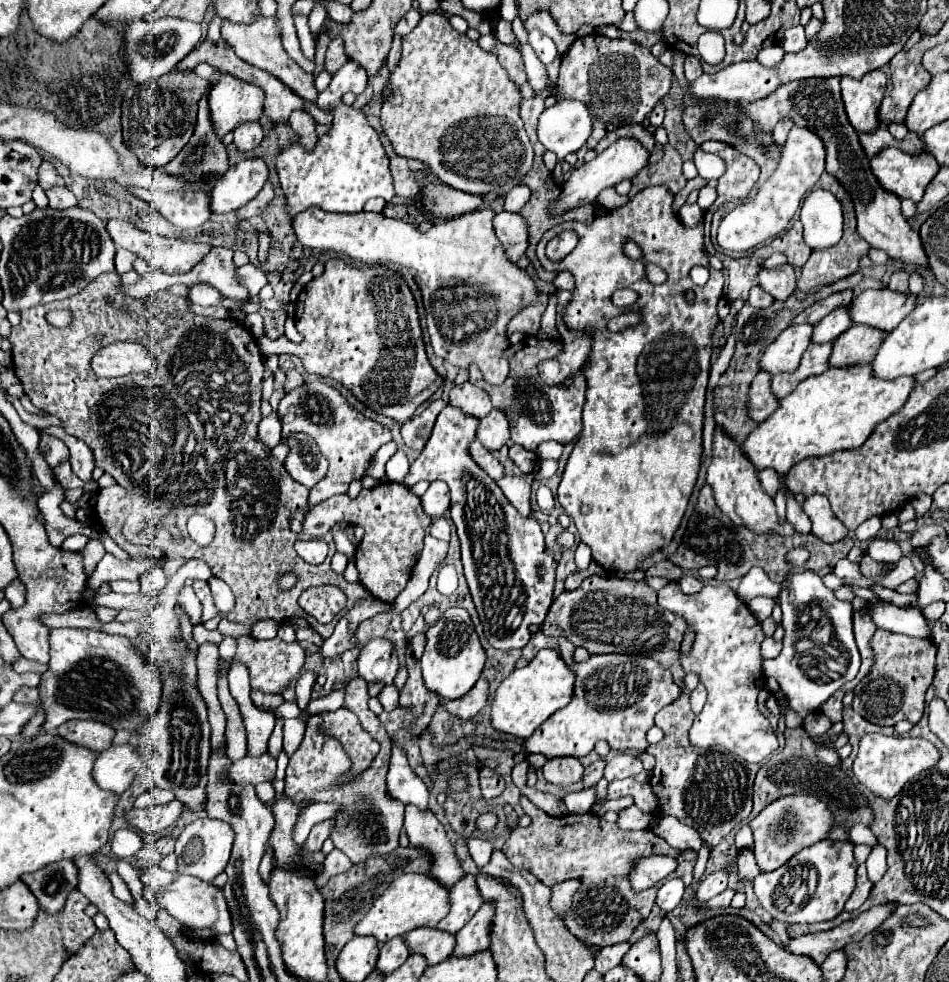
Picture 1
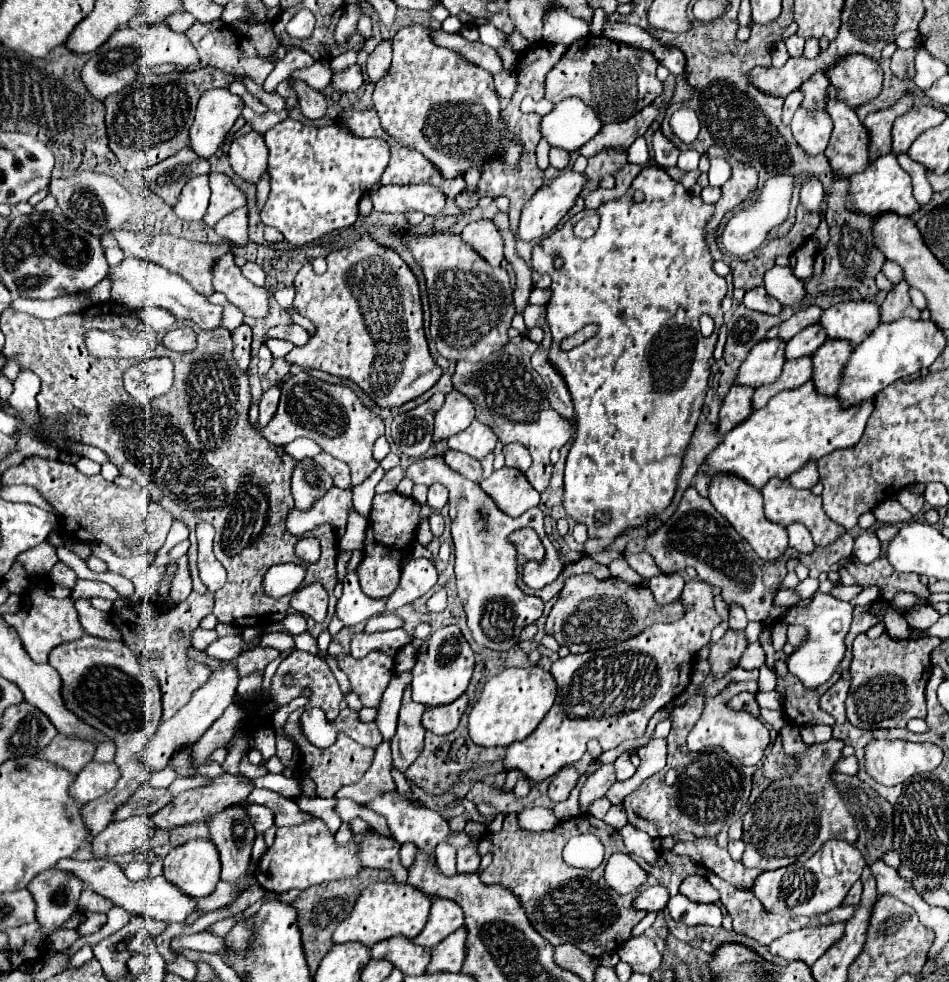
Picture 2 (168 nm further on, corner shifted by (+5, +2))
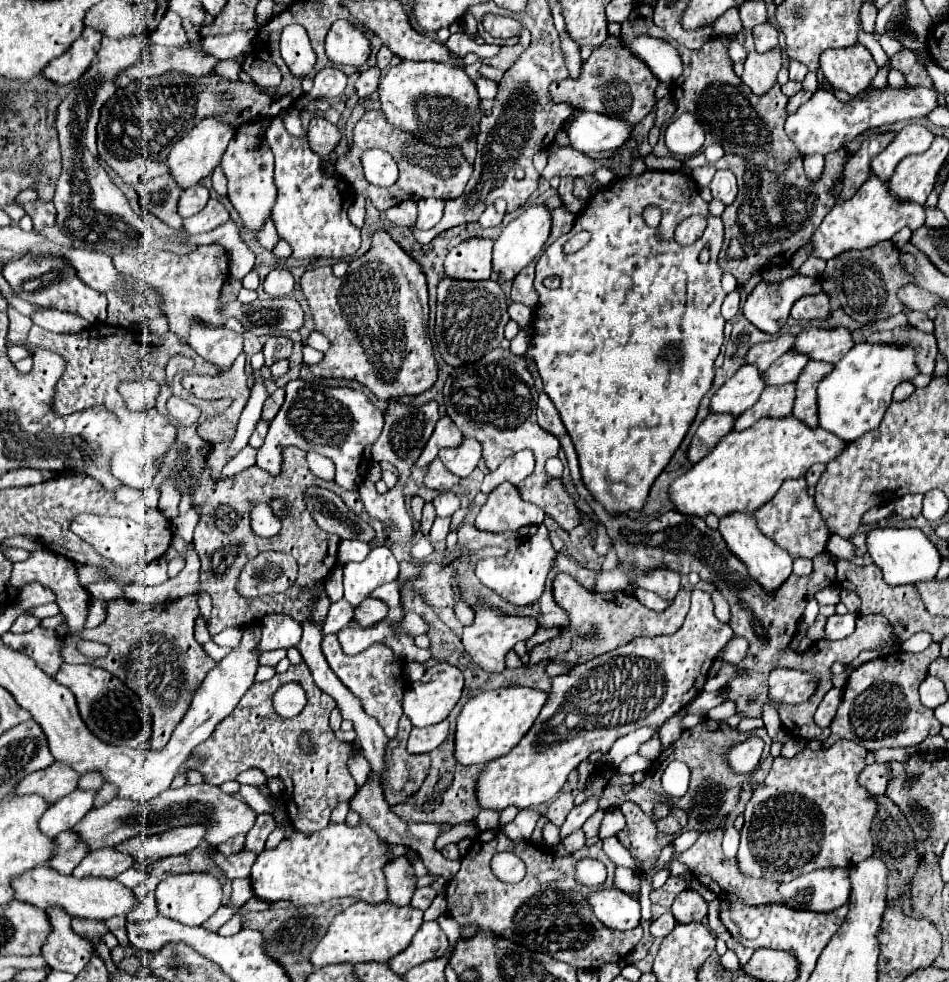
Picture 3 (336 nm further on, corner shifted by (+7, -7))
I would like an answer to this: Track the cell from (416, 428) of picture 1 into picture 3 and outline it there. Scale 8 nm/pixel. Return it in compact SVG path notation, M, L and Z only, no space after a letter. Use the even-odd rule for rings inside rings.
M430 401L422 407L406 407L406 405L398 405L398 403L390 403L388 411L384 413L384 431L378 437L378 441L374 443L372 449L372 461L390 461L396 469L398 469L398 481L406 483L406 479L410 477L412 467L416 465L426 441L430 439L430 433L434 431L434 425L438 421L440 413L438 413L438 403Z

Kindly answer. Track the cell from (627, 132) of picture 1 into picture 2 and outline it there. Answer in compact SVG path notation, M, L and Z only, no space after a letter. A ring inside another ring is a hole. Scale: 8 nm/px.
M606 148L600 154L588 158L588 166L584 170L584 174L588 176L588 186L584 186L580 196L586 198L590 192L600 187L600 180L604 174L614 174L624 164L626 164L626 150Z

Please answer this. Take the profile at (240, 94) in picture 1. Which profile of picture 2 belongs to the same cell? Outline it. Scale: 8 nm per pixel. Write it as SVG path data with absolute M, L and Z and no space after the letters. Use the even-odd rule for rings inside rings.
M230 90L204 92L196 108L194 124L188 130L188 148L192 148L202 158L210 158L224 142L242 108L242 98L230 94Z

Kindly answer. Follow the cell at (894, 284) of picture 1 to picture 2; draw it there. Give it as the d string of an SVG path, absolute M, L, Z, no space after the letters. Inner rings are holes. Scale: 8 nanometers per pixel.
M902 282L894 286L894 292L890 292L880 308L880 318L882 322L892 322L898 318L920 318L920 310L914 308L910 296L908 296L908 284Z

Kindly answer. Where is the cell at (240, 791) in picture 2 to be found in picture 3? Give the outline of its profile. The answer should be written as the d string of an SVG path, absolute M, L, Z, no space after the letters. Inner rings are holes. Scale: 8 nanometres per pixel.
M182 825L150 837L132 837L118 845L118 849L136 857L136 861L150 865L156 859L182 855L196 849L206 837L204 825Z

